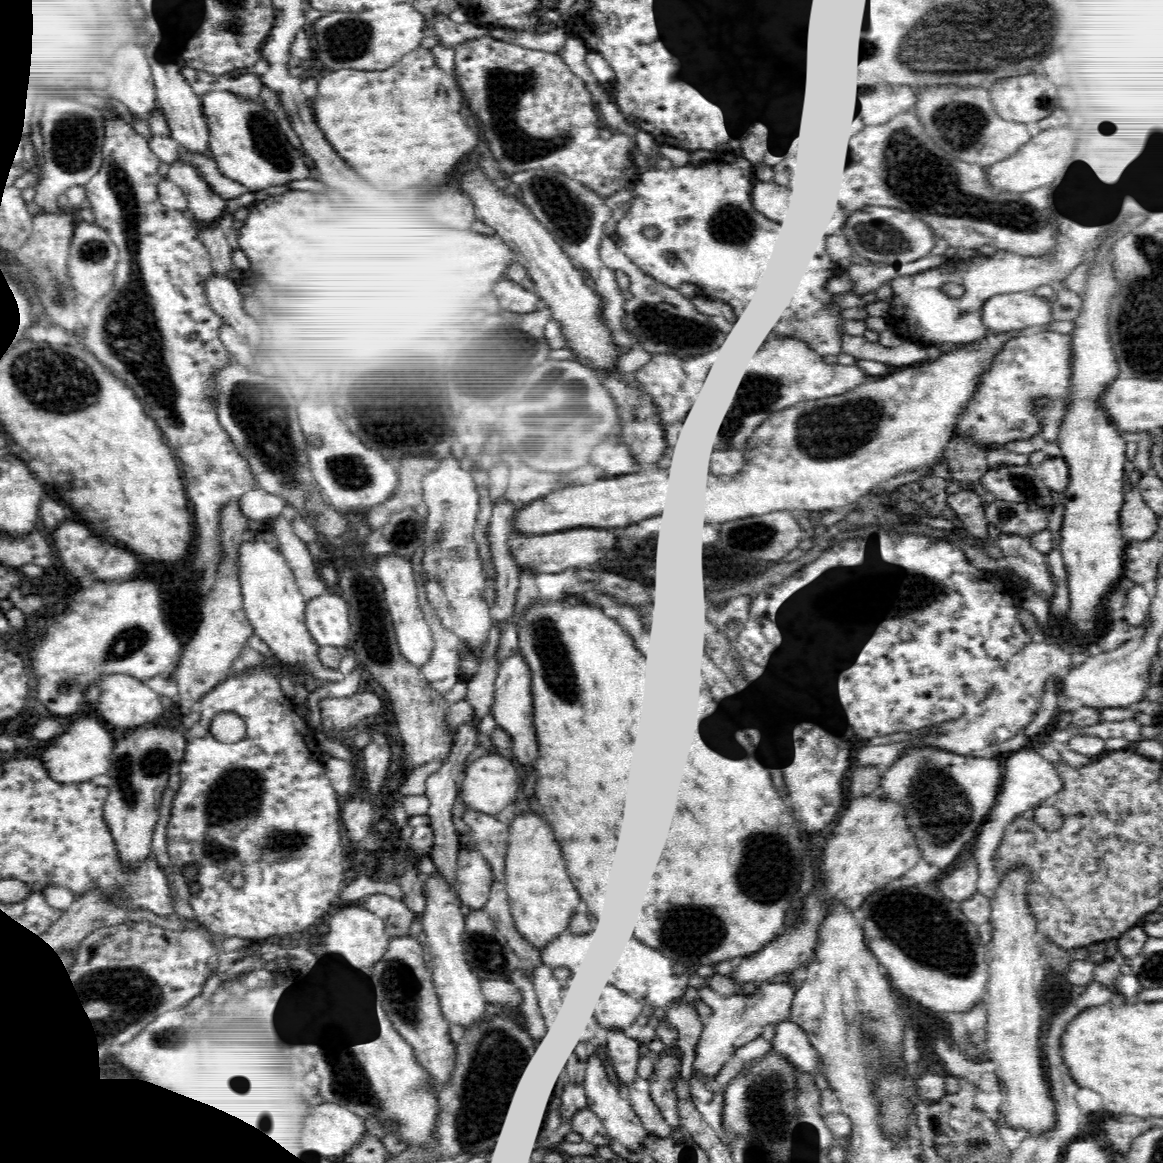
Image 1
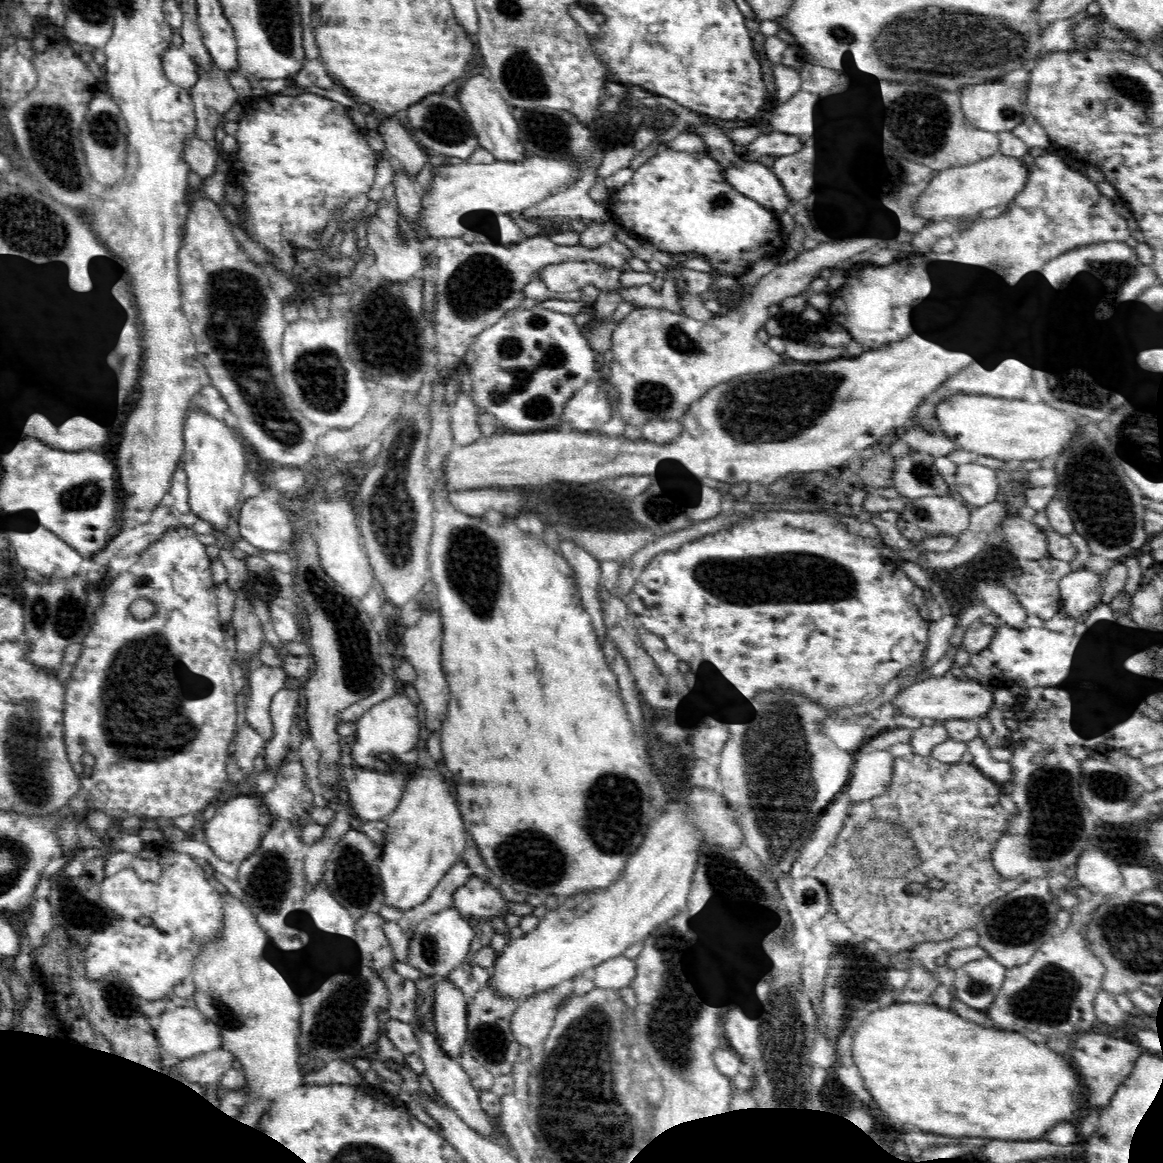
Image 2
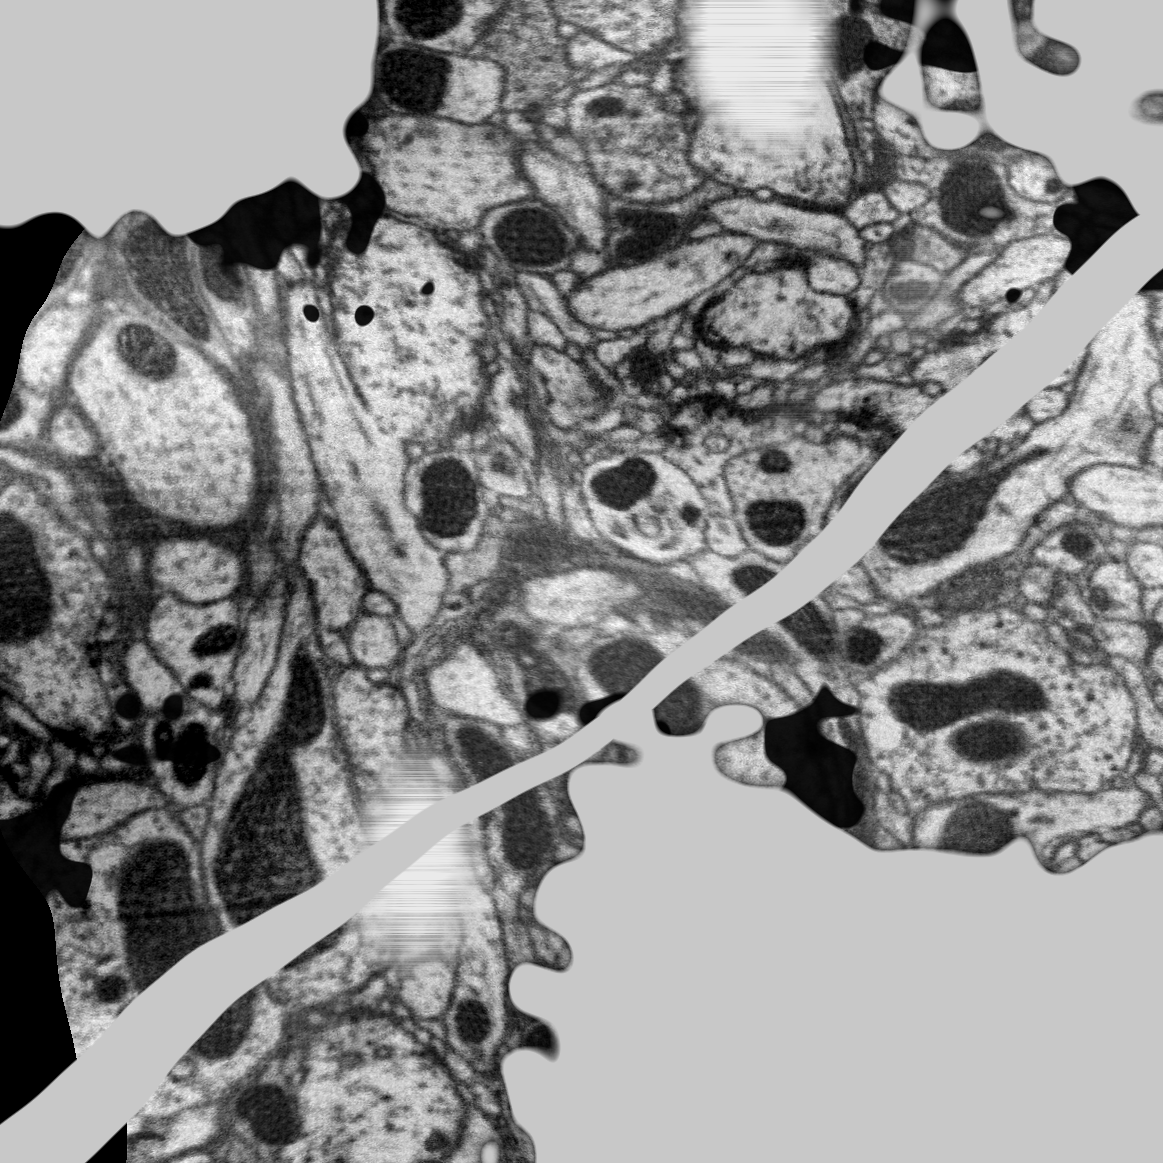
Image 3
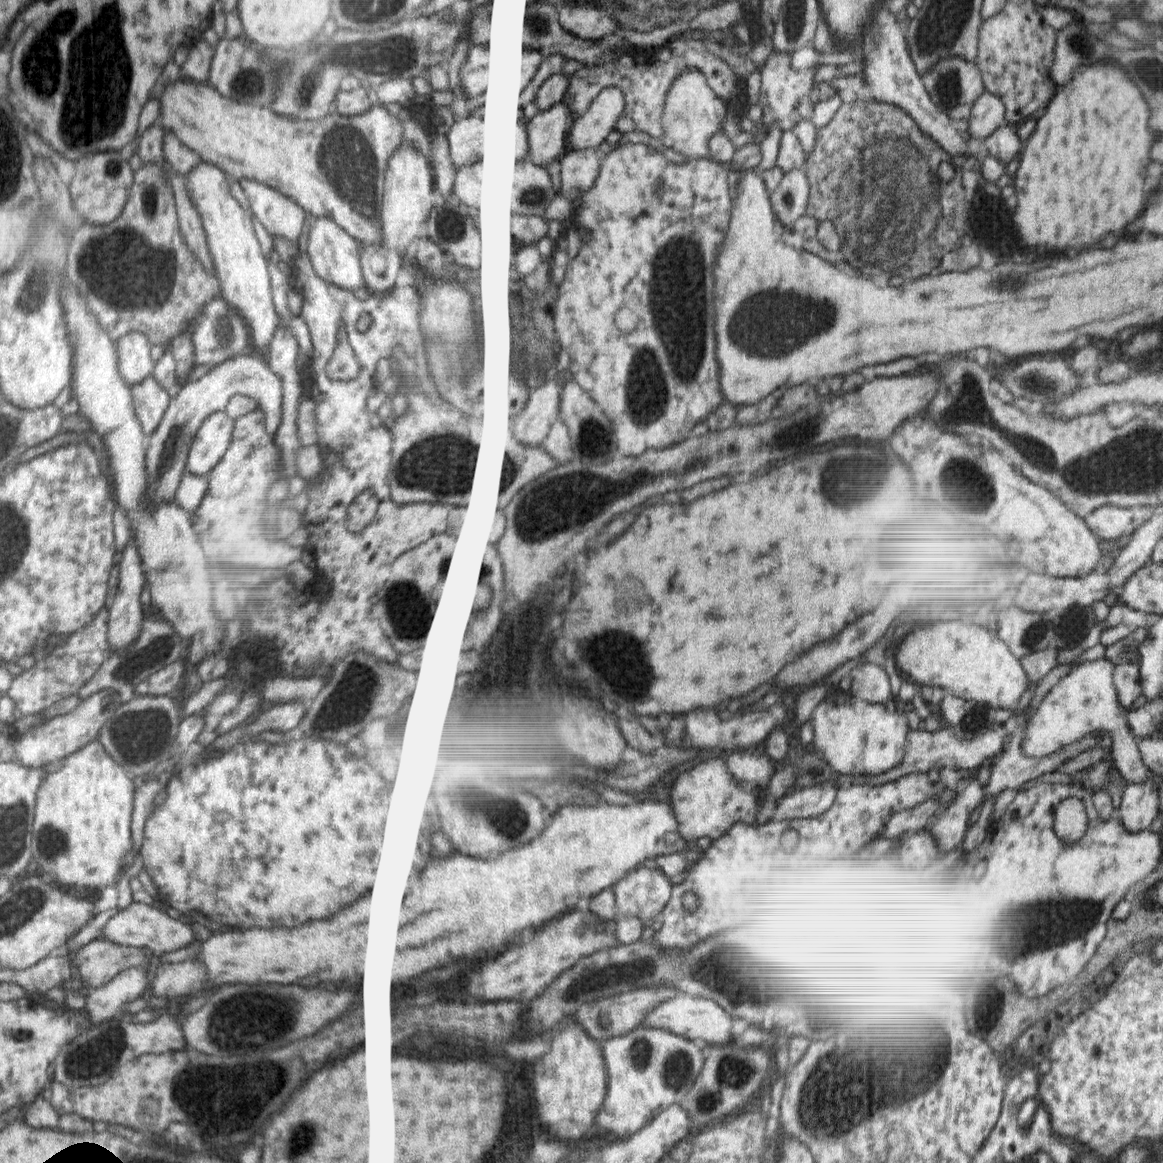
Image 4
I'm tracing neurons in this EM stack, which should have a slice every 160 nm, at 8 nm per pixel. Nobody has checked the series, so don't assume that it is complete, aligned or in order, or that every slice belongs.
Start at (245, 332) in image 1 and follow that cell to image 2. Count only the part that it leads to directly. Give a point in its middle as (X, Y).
(201, 157)

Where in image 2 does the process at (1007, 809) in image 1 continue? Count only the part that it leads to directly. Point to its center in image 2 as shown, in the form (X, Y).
(873, 771)

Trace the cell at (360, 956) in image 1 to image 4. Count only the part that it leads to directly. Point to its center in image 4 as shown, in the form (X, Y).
(918, 851)

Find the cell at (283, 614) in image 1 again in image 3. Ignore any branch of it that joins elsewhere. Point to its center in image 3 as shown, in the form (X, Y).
(337, 588)

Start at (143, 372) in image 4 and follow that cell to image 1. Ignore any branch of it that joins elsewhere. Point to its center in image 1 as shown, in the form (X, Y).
(884, 103)

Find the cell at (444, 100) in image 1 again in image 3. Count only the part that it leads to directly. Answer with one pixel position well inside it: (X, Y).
(433, 169)

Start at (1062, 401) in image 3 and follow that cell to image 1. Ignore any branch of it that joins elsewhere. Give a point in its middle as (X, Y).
(1012, 311)

